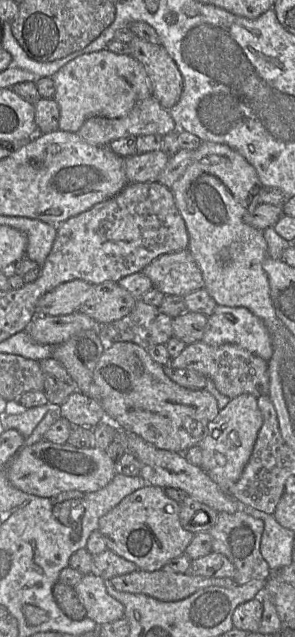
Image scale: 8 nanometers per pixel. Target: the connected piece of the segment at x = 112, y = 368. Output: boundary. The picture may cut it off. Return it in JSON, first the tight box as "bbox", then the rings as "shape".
{"bbox":[93,342,220,454],"shape":[[[132,342],[108,343],[95,367],[93,379],[95,384],[100,388],[100,404],[106,413],[106,420],[115,424],[119,429],[131,431],[139,435],[144,440],[152,443],[160,449],[184,454],[189,448],[198,446],[207,435],[209,423],[218,416],[220,411],[216,399],[205,388],[200,390],[191,390],[179,386],[166,375],[165,367],[156,363],[150,357],[146,349]]]}

